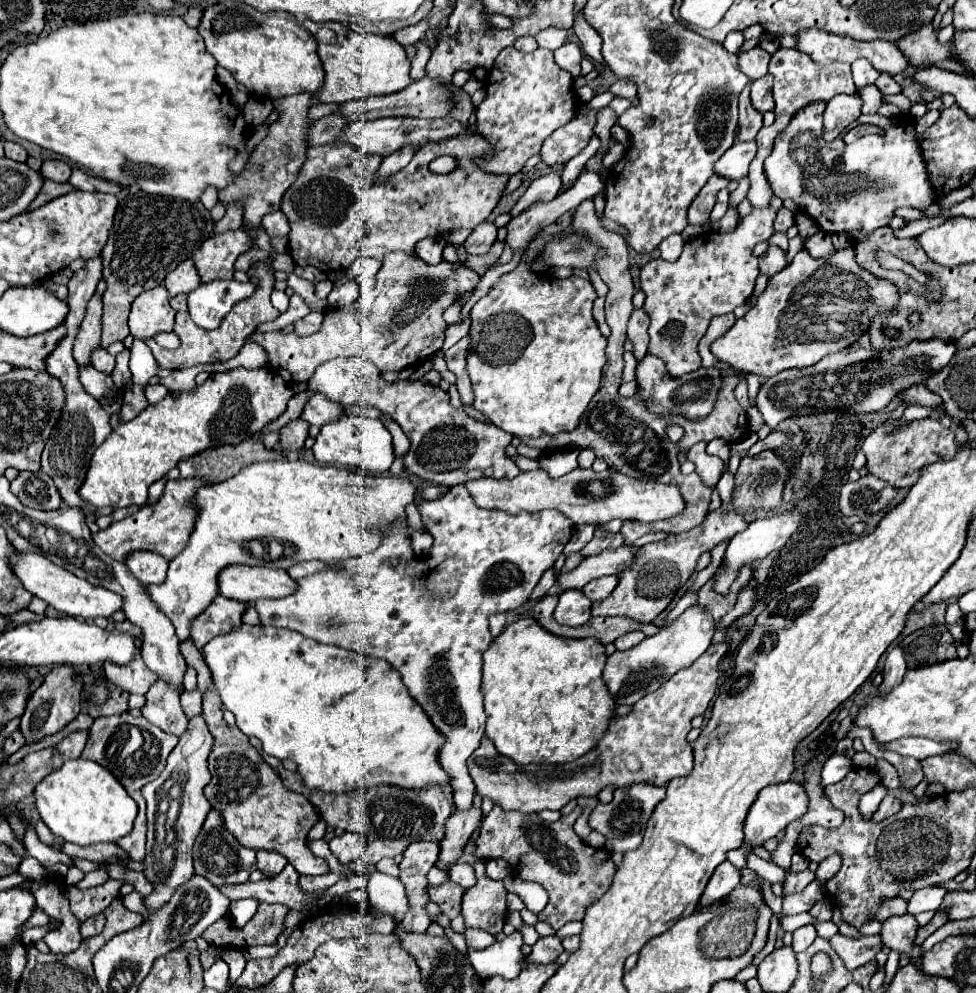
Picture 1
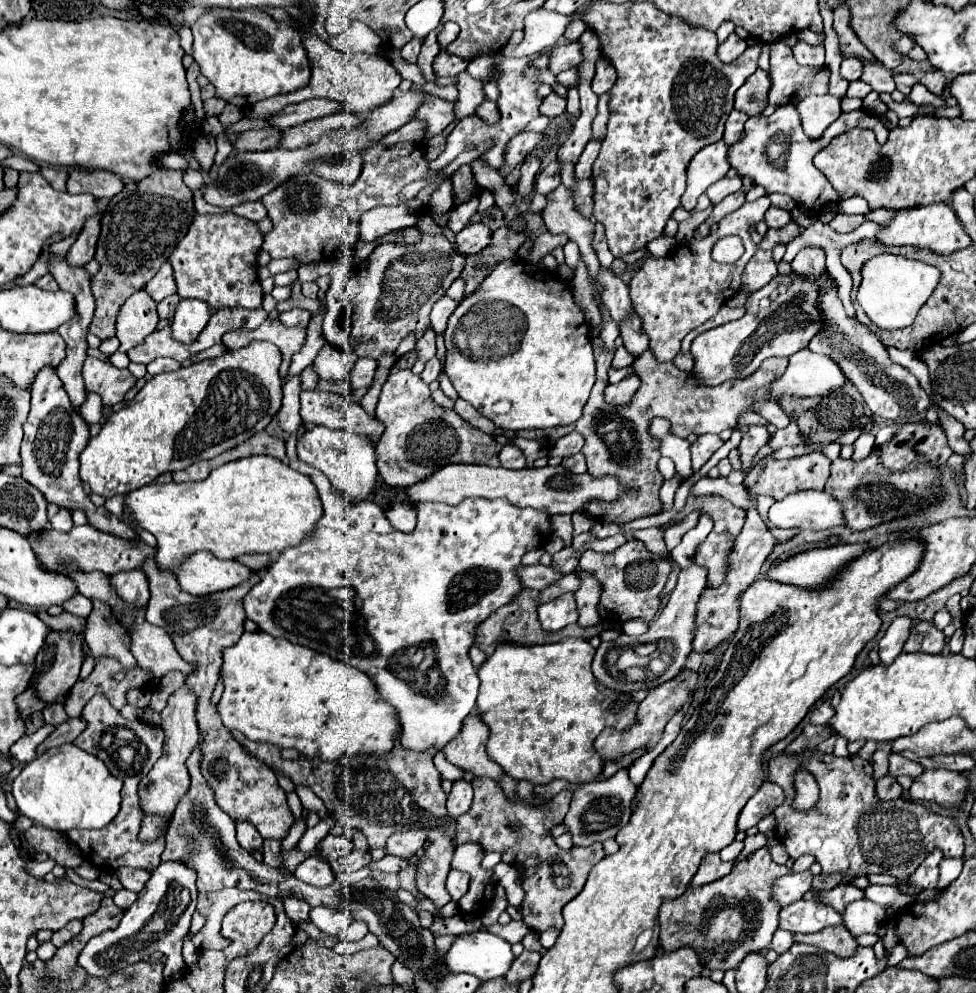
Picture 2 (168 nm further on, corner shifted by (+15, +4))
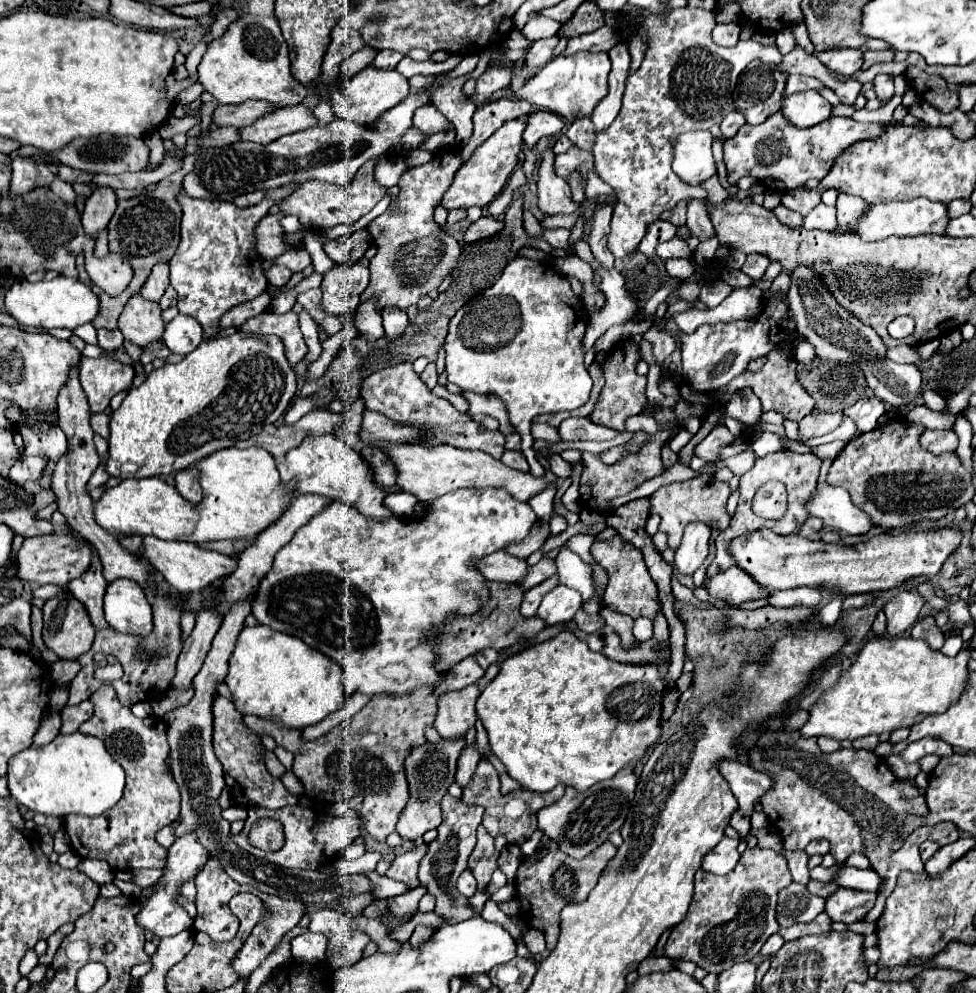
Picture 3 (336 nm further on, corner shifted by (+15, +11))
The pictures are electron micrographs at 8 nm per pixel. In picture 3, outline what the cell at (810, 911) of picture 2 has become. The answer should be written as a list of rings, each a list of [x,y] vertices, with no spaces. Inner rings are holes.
[[[791,883],[779,893],[777,923],[789,927],[793,923],[809,923],[825,909],[825,899],[807,891],[801,883]]]

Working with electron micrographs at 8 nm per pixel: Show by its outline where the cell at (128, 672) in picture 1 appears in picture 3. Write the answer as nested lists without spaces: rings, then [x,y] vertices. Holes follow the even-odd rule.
[[[91,547],[91,553],[93,553],[93,559],[91,559],[89,569],[81,577],[73,579],[67,587],[87,607],[95,629],[105,629],[105,627],[109,627],[107,621],[103,619],[103,597],[105,597],[107,581],[103,579],[101,561],[93,547]]]

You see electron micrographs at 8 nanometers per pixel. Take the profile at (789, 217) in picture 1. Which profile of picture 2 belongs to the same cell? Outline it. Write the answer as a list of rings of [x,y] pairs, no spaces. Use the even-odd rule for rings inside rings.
[[[771,206],[767,212],[765,212],[765,222],[769,228],[781,228],[785,226],[787,222],[791,222],[791,214],[787,210],[781,210],[777,206]]]

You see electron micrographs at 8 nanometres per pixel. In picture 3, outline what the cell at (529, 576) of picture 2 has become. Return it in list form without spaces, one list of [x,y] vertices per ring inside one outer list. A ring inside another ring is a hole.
[[[505,551],[491,553],[489,557],[483,557],[481,561],[473,563],[473,567],[477,567],[485,579],[505,581],[505,583],[517,583],[529,571],[525,559],[513,557]]]

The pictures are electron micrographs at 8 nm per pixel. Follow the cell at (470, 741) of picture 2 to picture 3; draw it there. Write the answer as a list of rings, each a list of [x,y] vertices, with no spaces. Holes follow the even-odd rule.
[[[467,685],[457,691],[447,691],[437,699],[437,715],[433,727],[441,737],[461,737],[475,725],[475,701],[479,697],[477,685]]]

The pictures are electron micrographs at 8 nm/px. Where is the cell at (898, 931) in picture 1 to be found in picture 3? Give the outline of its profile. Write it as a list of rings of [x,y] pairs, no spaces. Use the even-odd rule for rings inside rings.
[[[841,887],[837,889],[837,893],[833,893],[833,897],[825,899],[825,913],[831,917],[831,921],[855,923],[861,921],[873,905],[875,893]]]

